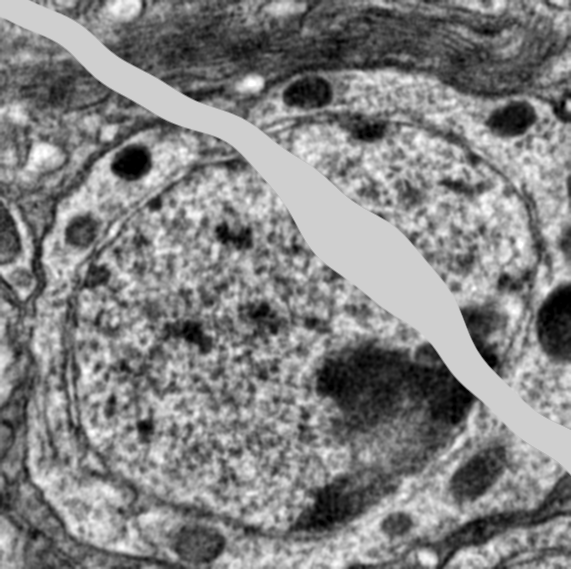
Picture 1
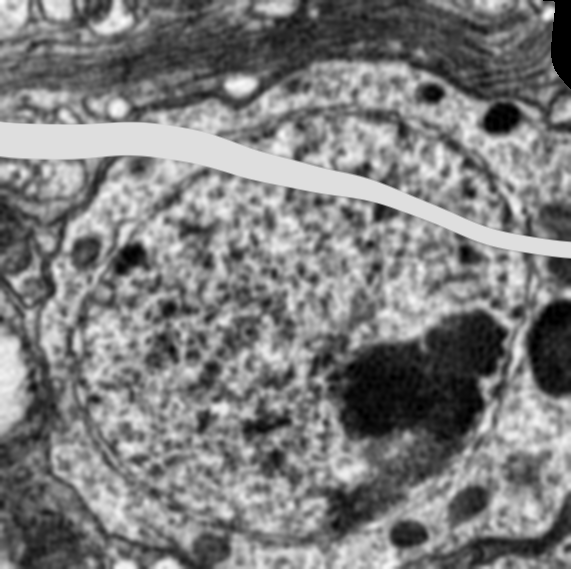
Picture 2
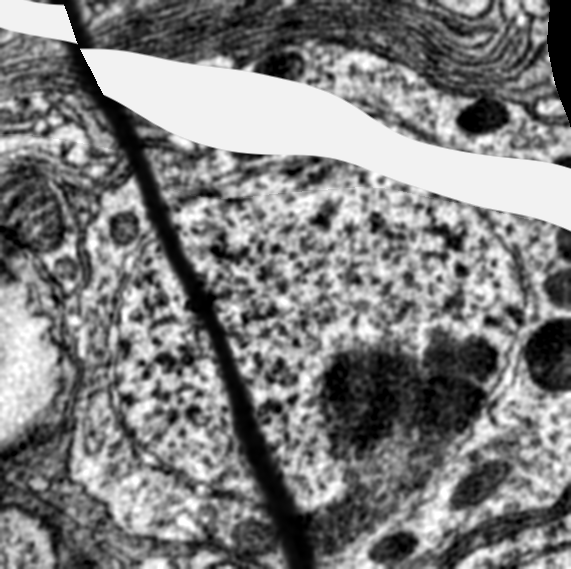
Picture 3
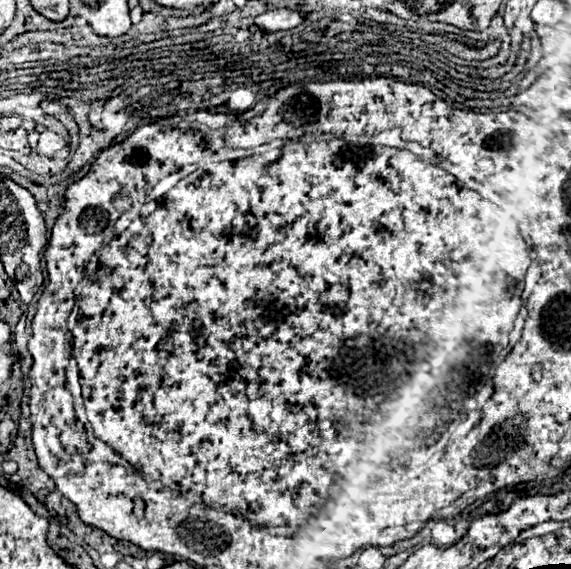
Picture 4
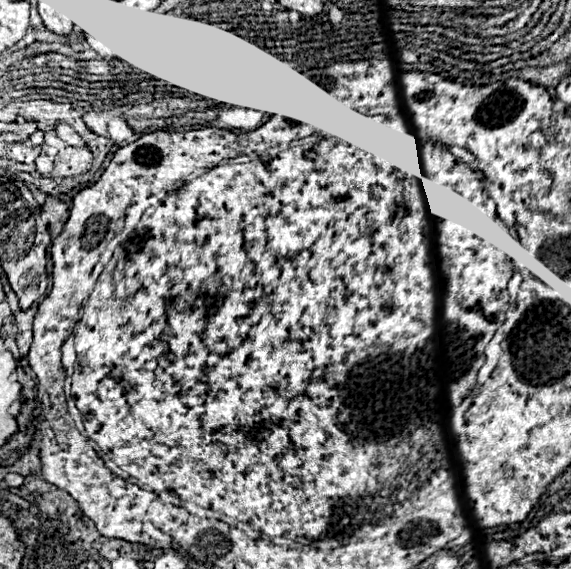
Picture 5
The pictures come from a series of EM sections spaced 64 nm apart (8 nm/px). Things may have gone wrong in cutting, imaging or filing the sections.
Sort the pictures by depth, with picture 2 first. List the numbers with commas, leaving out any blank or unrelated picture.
2, 5, 3, 1, 4

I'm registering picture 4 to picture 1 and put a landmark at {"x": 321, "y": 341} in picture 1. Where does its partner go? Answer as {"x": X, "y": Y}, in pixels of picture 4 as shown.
{"x": 336, "y": 326}

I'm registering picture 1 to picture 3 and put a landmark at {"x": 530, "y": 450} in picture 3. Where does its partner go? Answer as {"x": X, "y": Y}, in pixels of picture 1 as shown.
{"x": 519, "y": 449}

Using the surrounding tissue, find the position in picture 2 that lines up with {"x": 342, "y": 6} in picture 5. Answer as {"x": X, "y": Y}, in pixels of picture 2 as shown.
{"x": 319, "y": 1}

